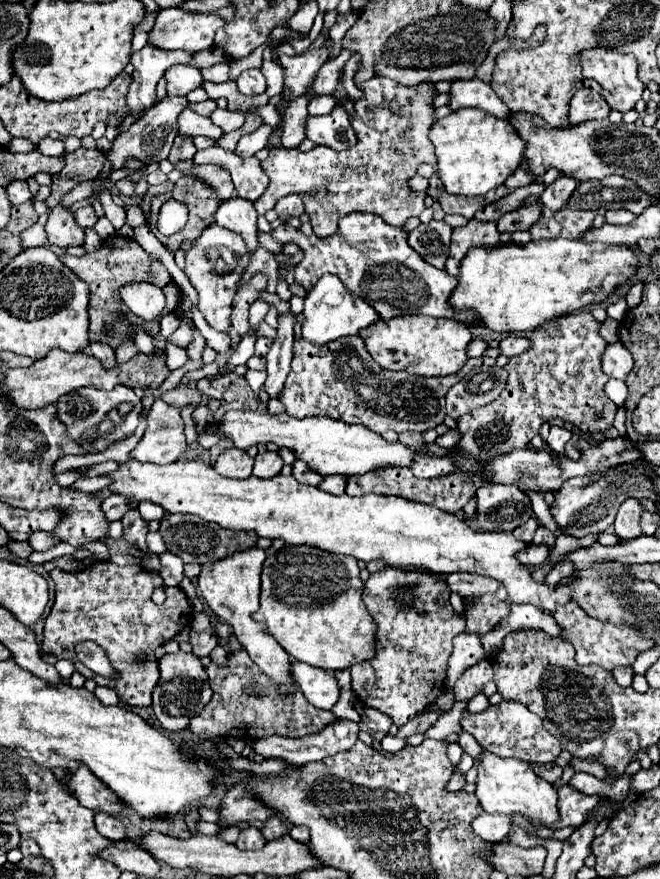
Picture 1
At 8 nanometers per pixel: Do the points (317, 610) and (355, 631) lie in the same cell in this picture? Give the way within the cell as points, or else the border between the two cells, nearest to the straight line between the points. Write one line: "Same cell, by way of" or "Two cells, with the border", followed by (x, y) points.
Same cell, by way of (324, 629)

